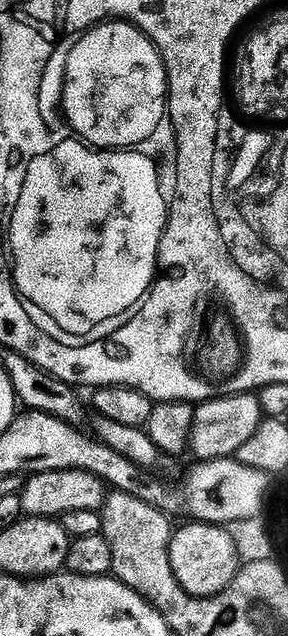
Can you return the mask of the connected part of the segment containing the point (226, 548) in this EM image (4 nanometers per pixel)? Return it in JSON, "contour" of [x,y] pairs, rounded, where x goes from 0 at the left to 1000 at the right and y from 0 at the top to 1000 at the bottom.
{"contour":[[[649,819],[590,841],[590,885],[618,917],[670,940],[747,940],[813,917],[833,895],[830,868],[781,825]]]}

